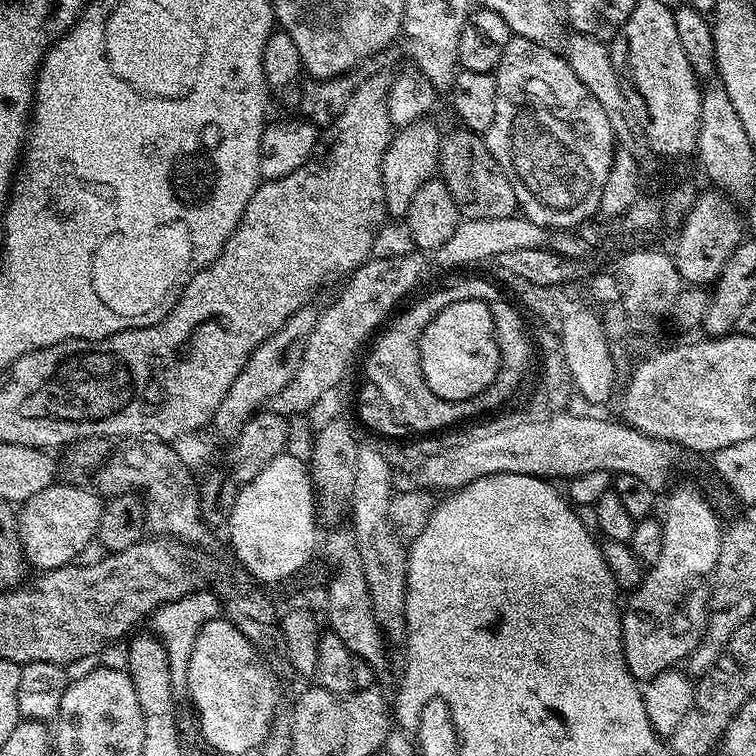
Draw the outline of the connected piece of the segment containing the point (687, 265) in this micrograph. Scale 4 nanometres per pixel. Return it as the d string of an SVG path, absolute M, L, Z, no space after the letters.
M719 190L701 191L696 202L679 225L680 237L670 248L674 266L678 266L681 281L688 286L711 286L722 274L726 258L736 249L745 235L746 228L742 216L736 213L737 205Z

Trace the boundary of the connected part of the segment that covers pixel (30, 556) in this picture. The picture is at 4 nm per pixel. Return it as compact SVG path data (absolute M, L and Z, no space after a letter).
M71 482L51 484L42 494L25 500L18 512L18 531L24 559L36 570L61 568L73 563L88 543L93 543L104 509L101 497L90 488Z

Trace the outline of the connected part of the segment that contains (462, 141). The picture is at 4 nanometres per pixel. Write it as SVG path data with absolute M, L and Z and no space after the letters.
M465 128L446 134L441 139L439 173L463 219L506 218L517 213L519 204L517 195L505 171L498 165L497 159L490 154L487 141L477 132Z

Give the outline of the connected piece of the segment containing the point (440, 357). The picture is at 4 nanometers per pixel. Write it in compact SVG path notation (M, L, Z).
M467 300L446 306L422 330L420 361L426 386L447 400L473 400L498 374L500 355L492 321L492 305L487 300Z

